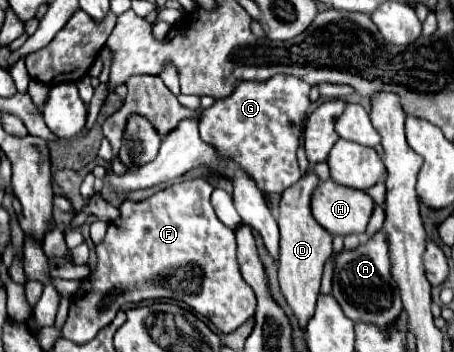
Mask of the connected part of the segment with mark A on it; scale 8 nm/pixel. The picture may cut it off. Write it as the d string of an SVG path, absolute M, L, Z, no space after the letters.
M378 231L374 237L368 239L368 243L362 243L360 247L336 255L332 295L344 309L346 317L350 317L352 321L374 323L382 329L388 329L394 323L394 319L402 311L402 301L398 285L390 273L390 267L392 263L390 263L388 237L384 231Z

